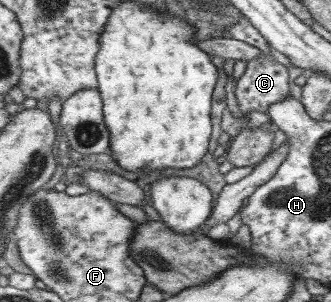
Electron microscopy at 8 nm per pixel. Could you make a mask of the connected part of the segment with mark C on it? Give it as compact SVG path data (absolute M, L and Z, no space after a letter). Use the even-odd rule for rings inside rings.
M243 17L238 23L235 23L228 34L230 38L237 38L249 45L253 45L259 52L260 55L251 59L247 63L247 70L244 74L236 81L235 96L241 111L249 115L250 111L261 111L267 113L269 106L275 104L285 96L289 96L289 72L287 72L287 67L281 65L273 57L271 53L271 47L269 42L265 40L265 37L261 36L261 33L250 23L247 17Z

